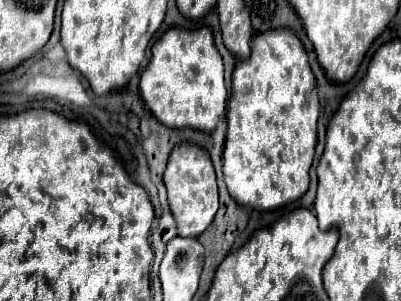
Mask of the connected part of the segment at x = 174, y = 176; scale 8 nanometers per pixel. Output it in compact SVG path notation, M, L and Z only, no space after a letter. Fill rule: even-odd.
M188 142L178 144L170 154L170 160L164 172L164 184L168 188L168 204L176 220L178 234L188 238L200 236L208 228L208 224L214 220L218 210L218 186L216 186L214 166L208 152L196 144L188 144Z

